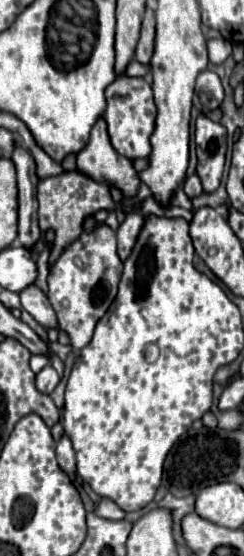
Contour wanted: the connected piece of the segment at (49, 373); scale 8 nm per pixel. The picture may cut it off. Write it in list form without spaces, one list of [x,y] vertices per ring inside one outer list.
[[[47,365],[47,367],[41,369],[41,373],[37,375],[37,389],[39,389],[41,393],[49,395],[49,393],[53,393],[53,389],[57,387],[59,381],[61,381],[61,379],[59,379],[57,371],[55,371],[51,365]]]

